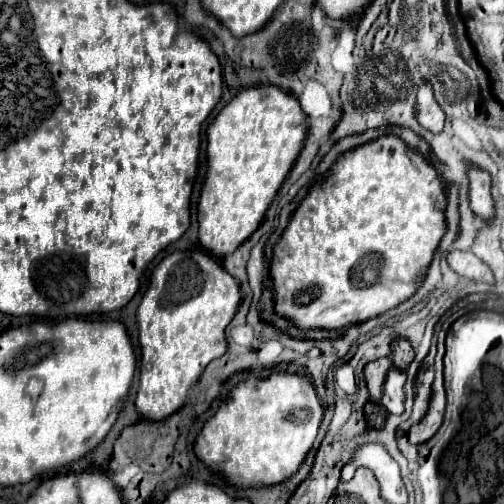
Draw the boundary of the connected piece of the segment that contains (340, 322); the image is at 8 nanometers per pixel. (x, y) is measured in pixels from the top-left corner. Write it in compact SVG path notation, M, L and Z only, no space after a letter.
M386 134L386 136L380 136L372 142L358 146L354 150L348 150L330 166L326 180L322 184L314 184L310 188L308 196L294 210L290 224L284 230L282 238L274 246L274 254L272 254L272 262L270 262L270 274L272 274L272 282L274 282L274 310L276 310L276 314L290 320L300 330L312 330L312 328L332 330L332 328L346 328L352 324L360 324L364 320L370 320L374 316L384 314L386 310L392 310L400 302L408 300L420 288L420 284L426 276L426 270L432 262L432 256L434 256L434 252L436 252L436 248L438 248L438 244L446 232L444 210L446 210L446 192L444 192L444 184L442 184L438 172L416 150L408 148L398 136Z

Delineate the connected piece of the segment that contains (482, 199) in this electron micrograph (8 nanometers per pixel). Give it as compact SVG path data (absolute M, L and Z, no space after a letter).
M468 168L468 180L470 180L470 208L482 218L482 220L492 220L494 218L494 200L490 194L490 174L482 168Z

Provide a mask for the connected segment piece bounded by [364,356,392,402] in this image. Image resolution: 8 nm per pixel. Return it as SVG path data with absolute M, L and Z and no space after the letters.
M386 356L386 358L378 358L374 362L368 362L364 366L364 376L366 376L366 384L368 384L368 392L370 392L370 398L374 402L380 402L382 398L382 386L384 386L384 378L386 378L386 372L388 368L392 366L392 360Z

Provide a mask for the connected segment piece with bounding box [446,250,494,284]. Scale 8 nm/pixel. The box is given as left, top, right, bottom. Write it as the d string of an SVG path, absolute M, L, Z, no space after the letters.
M452 250L452 252L446 256L446 260L448 260L448 266L450 266L456 274L460 274L460 276L472 278L472 280L476 280L476 282L490 282L490 284L494 282L490 268L488 268L480 258L476 258L470 250L468 250L468 252Z

